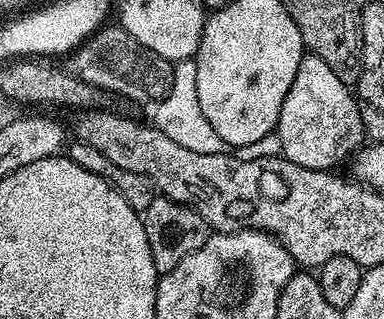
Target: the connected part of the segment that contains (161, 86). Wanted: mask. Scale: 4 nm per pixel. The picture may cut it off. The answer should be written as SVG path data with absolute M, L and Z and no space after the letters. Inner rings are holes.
M119 24L109 25L94 30L72 51L70 58L73 59L67 63L68 69L87 84L98 85L110 95L122 94L133 102L160 102L167 96L173 83L174 63L139 44L139 40L135 40L135 36L128 34Z

